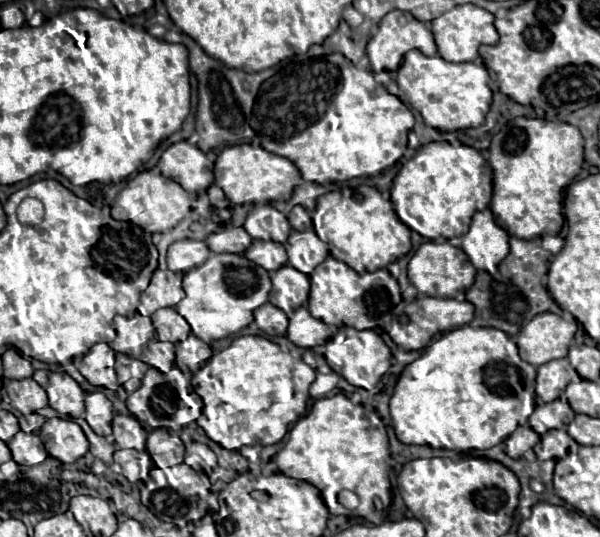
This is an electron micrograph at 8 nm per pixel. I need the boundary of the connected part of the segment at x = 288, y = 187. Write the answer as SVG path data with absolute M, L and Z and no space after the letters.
M238 144L226 146L218 158L213 169L214 182L224 190L226 198L234 204L256 204L256 202L276 202L276 200L290 200L294 186L300 180L298 168L282 156L270 154L264 148L256 148L252 144Z

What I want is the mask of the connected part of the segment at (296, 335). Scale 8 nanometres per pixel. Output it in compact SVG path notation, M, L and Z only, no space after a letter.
M302 306L290 316L286 338L300 348L314 348L330 338L330 328L322 320L312 318L312 314Z

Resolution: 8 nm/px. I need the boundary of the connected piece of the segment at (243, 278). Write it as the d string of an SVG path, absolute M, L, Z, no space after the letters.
M212 254L202 266L184 274L182 286L186 298L176 304L176 312L186 318L192 334L208 344L246 328L254 320L252 312L268 302L272 288L268 272L254 266L244 254Z

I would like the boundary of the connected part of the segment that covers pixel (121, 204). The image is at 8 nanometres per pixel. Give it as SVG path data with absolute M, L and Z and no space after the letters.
M156 168L138 172L134 178L128 180L124 190L116 196L112 204L112 218L114 220L128 220L136 226L142 226L146 232L164 232L174 228L182 218L190 212L190 198L182 186L174 180L162 176Z

